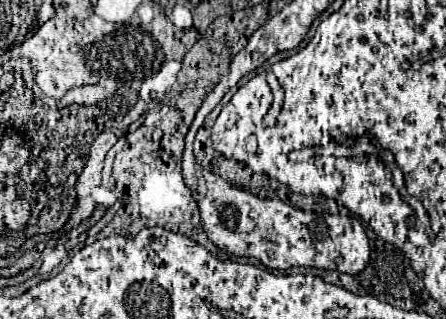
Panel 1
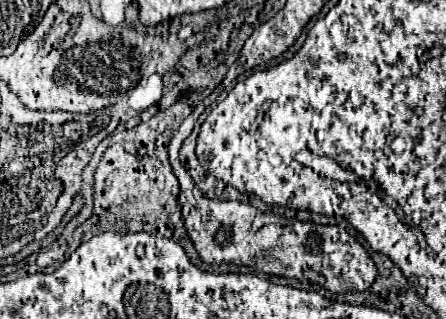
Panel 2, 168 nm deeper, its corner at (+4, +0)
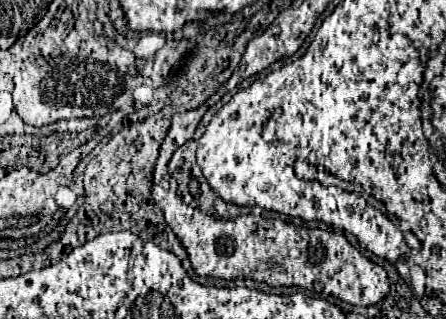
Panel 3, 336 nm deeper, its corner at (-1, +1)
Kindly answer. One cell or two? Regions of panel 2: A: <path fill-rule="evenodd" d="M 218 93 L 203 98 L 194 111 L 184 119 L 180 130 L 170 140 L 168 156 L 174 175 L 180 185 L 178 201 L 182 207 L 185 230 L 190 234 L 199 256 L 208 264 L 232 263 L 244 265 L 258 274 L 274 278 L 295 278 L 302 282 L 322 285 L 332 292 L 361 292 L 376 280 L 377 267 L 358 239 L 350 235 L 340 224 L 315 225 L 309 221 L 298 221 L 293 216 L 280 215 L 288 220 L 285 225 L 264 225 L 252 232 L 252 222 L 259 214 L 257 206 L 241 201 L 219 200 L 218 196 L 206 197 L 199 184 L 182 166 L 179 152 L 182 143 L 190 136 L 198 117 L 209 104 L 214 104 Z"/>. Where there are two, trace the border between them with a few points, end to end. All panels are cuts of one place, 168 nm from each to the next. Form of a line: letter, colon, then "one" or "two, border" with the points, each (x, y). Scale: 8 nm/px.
A: one

